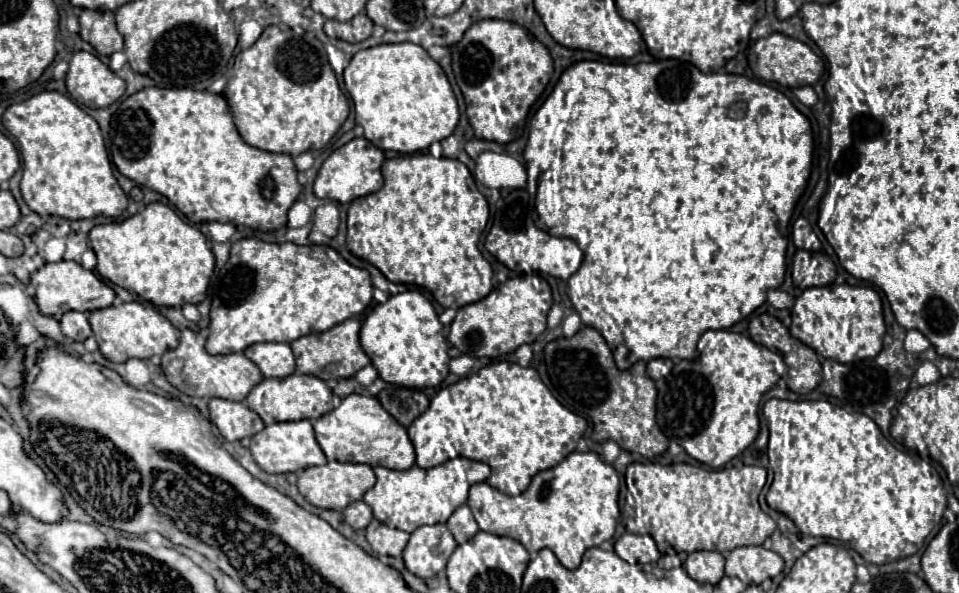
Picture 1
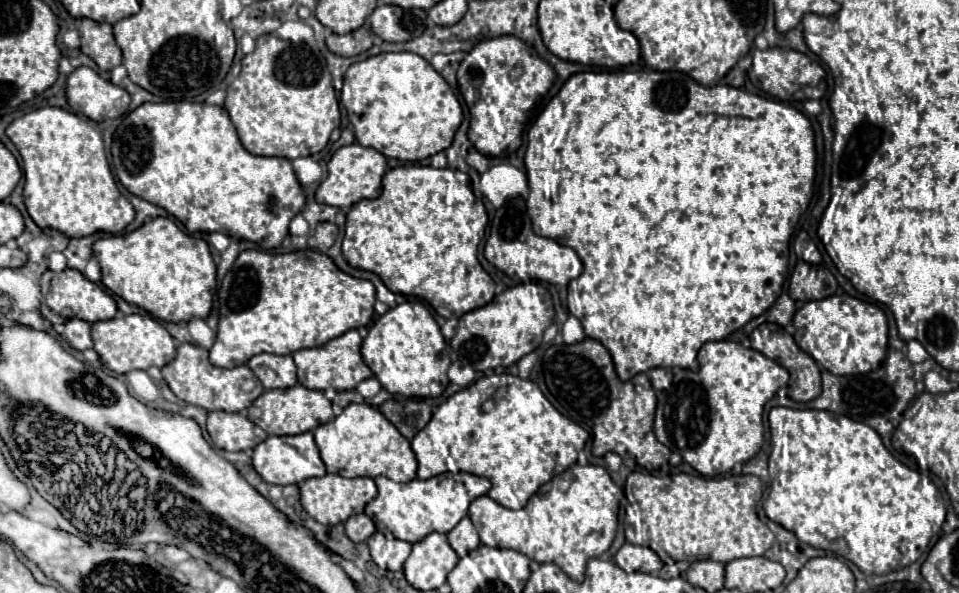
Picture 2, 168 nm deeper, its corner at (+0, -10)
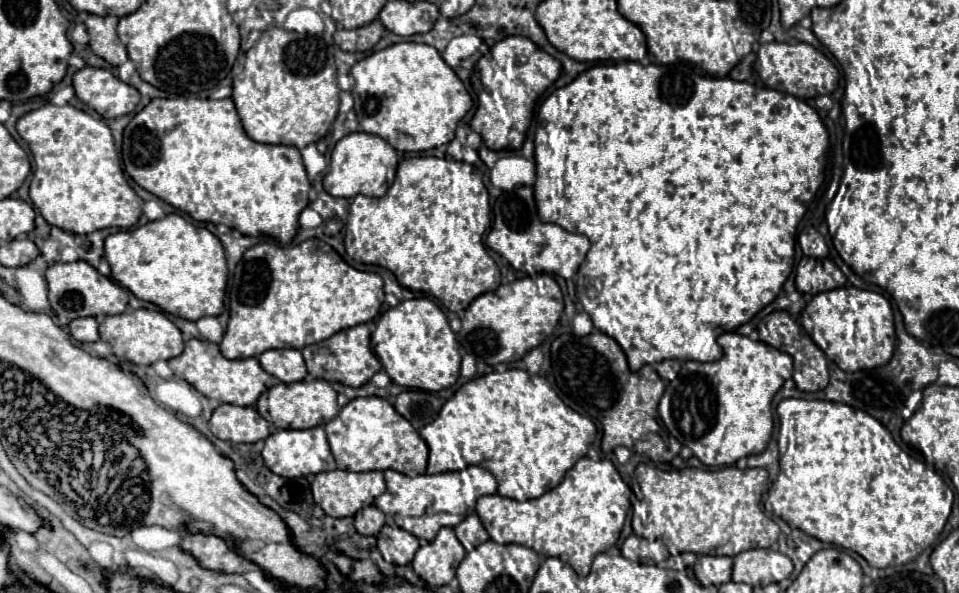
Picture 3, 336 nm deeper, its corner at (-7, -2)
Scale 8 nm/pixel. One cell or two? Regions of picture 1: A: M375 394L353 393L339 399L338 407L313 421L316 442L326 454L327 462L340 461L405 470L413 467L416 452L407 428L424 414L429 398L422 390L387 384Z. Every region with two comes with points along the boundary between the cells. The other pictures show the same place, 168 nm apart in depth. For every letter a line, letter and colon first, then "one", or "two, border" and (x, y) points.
A: two, border (375, 393), (381, 405), (406, 428)

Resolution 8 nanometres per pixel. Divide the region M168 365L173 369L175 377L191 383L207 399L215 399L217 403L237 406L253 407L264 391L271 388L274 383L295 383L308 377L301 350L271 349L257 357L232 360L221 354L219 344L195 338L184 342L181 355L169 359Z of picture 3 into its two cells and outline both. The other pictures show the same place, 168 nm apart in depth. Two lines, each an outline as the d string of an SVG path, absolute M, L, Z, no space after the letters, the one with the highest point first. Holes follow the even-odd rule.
M194 338L184 342L181 355L169 359L168 365L173 369L175 377L185 379L199 393L203 393L207 399L215 399L217 403L253 407L264 391L275 383L274 377L261 367L257 357L227 359L221 354L219 344L203 339Z
M271 349L263 352L257 358L261 367L274 377L275 383L295 383L308 377L301 350Z

